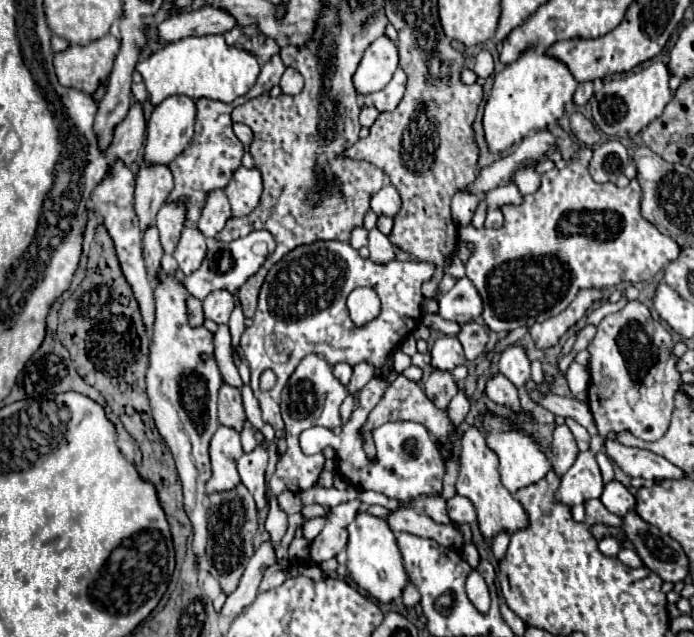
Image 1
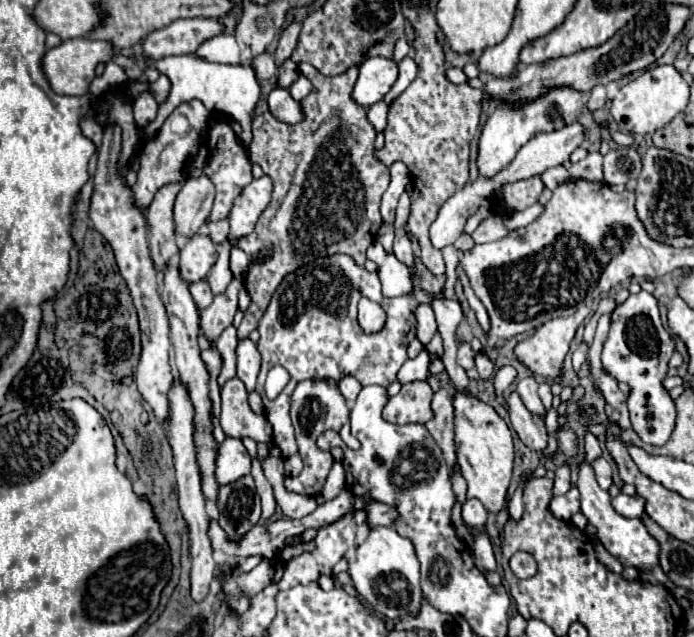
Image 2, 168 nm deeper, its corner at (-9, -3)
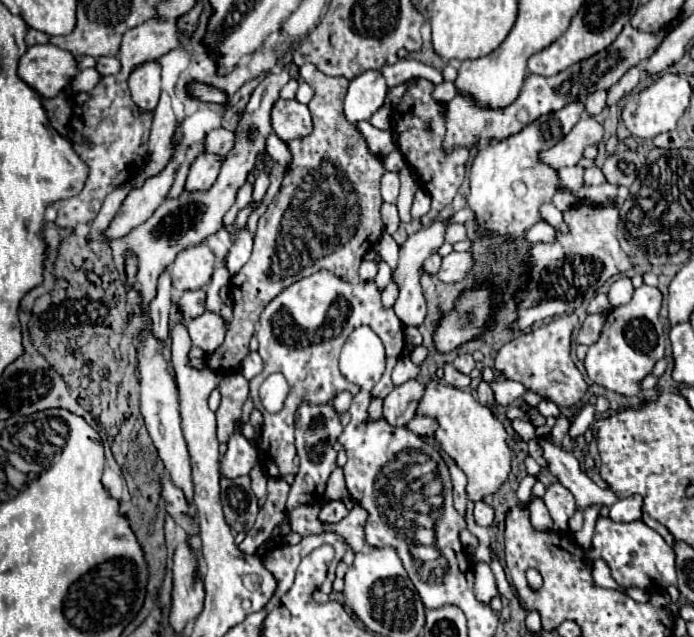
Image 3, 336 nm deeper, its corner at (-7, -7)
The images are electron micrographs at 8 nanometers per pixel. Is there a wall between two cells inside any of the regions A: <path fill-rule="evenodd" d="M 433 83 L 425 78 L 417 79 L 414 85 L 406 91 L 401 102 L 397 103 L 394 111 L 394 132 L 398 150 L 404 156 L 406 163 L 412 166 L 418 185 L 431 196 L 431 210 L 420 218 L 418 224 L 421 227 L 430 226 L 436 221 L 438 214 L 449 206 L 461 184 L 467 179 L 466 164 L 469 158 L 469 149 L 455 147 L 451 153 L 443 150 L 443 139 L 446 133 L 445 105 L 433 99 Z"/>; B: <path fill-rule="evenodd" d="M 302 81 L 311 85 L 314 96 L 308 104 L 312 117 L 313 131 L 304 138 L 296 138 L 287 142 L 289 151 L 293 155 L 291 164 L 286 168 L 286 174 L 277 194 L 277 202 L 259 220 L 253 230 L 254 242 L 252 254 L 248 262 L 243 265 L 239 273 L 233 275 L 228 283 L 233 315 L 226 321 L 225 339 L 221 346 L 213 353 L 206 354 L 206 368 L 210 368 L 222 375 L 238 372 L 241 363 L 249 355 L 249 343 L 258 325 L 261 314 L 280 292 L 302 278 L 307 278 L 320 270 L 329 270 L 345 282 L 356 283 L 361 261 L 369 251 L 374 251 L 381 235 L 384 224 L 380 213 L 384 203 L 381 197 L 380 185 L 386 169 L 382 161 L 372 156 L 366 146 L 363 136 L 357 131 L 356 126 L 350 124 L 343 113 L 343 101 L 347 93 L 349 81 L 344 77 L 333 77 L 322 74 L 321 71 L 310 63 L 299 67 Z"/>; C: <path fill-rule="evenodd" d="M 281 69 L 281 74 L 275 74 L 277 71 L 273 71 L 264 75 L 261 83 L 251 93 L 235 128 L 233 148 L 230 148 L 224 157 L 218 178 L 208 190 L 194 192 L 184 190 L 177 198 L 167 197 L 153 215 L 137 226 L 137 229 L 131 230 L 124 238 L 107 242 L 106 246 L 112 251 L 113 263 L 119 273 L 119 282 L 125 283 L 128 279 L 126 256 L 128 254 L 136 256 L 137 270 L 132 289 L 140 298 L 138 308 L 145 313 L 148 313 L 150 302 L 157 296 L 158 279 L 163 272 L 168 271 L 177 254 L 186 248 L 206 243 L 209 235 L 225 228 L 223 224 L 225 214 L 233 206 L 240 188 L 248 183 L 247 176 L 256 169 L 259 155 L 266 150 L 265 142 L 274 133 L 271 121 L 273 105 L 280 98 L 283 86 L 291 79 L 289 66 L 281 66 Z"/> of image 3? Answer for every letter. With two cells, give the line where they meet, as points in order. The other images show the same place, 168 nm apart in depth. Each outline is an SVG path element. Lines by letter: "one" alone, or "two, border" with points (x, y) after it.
A: one
B: one
C: one

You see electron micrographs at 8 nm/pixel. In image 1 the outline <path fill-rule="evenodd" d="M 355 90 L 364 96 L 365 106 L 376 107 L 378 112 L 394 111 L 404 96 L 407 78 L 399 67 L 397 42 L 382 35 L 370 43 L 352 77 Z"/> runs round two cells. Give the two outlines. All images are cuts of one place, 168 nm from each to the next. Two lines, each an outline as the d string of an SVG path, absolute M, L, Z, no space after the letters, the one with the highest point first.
M382 35L370 43L352 77L360 95L375 93L386 87L399 67L397 42Z
M396 68L394 76L386 87L364 96L365 106L376 107L378 112L394 111L404 96L407 78L402 68Z

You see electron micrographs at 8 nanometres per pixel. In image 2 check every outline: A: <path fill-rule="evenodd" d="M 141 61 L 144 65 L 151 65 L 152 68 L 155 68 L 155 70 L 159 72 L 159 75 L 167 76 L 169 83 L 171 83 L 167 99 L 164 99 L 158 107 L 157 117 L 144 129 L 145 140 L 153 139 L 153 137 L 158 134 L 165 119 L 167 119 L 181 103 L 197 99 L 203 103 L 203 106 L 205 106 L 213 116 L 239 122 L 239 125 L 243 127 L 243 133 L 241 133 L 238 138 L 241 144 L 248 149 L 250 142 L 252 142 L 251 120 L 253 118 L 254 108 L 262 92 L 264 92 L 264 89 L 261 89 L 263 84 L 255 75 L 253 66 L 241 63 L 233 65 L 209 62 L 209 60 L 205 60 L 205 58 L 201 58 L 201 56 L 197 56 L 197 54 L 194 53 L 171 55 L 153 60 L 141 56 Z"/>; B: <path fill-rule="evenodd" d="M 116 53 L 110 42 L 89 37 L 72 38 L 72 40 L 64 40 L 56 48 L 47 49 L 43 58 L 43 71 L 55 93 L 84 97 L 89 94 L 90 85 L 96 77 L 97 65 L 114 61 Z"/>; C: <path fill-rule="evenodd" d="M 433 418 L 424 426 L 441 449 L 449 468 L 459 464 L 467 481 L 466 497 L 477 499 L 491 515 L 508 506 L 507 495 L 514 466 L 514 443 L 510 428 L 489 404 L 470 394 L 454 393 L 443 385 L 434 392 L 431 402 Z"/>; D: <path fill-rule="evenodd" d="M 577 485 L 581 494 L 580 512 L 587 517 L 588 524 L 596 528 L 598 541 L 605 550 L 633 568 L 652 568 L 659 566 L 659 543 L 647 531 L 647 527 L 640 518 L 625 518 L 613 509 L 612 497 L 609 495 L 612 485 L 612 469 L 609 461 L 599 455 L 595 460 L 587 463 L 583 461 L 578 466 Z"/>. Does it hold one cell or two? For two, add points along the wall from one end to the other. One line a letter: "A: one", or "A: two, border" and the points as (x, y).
A: one
B: one
C: two, border (454, 393), (451, 398), (451, 404), (454, 408), (453, 440), (455, 459), (457, 461)
D: two, border (589, 463), (596, 481), (606, 490)

